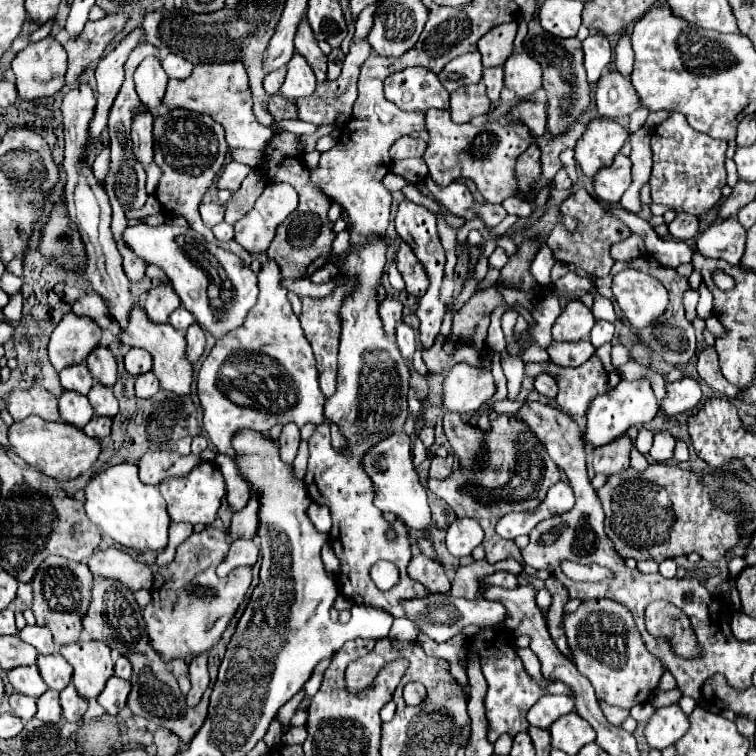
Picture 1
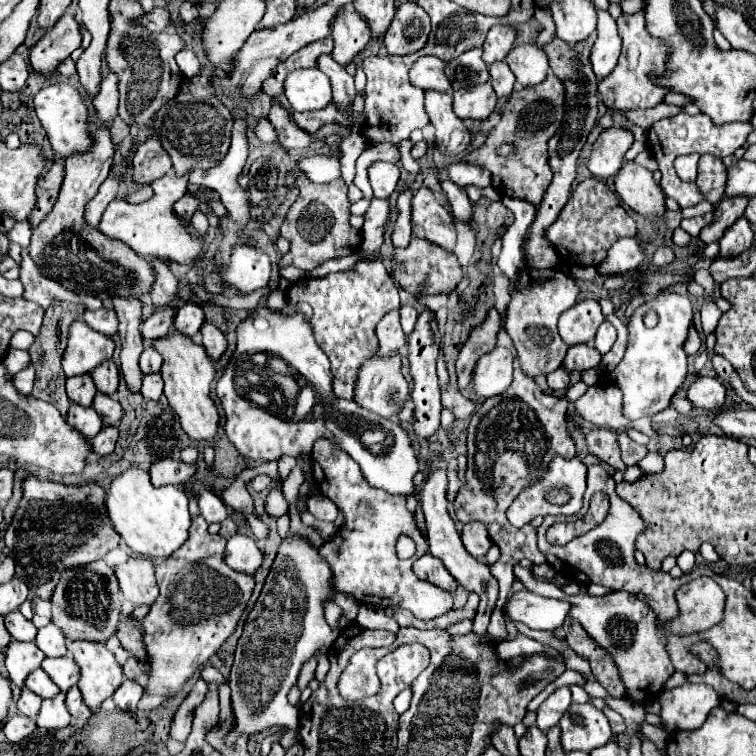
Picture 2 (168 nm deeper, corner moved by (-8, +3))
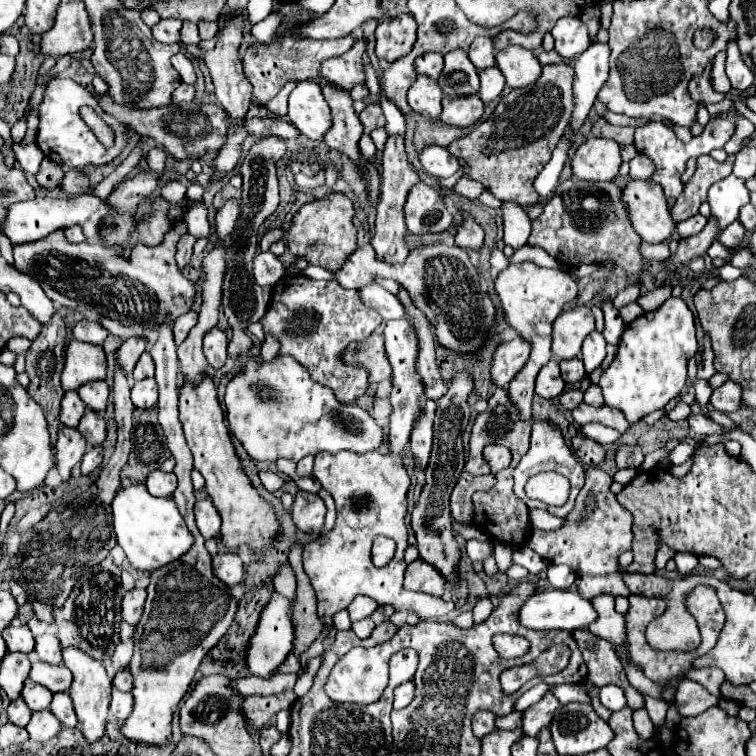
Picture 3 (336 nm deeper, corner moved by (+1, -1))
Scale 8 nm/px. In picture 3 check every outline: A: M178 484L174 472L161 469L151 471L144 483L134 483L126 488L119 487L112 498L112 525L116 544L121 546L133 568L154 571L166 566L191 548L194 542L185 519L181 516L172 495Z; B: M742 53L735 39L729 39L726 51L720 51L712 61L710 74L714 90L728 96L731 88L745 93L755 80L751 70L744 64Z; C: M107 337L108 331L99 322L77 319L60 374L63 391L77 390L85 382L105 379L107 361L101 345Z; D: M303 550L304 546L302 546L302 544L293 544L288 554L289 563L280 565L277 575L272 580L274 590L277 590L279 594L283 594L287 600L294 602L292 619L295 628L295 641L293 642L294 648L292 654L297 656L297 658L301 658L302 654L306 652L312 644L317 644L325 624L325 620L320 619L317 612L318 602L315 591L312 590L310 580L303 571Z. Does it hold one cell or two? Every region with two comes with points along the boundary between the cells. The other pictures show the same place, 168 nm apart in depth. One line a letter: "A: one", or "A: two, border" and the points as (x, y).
A: two, border (145, 483), (146, 489), (153, 495), (171, 497)
B: two, border (726, 51), (725, 73), (731, 87)
C: two, border (72, 337), (74, 336), (81, 341), (100, 345)
D: two, border (290, 563), (290, 567), (296, 576), (294, 602)

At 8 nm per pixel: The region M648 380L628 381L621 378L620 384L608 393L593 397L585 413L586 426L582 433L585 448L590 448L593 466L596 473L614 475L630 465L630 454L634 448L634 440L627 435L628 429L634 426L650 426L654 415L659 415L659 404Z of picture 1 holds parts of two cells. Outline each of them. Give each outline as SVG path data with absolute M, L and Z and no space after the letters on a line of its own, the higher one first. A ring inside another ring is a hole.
M621 378L620 384L608 393L593 397L593 401L588 404L587 413L585 413L586 426L582 433L582 440L585 448L591 450L595 447L601 447L616 441L618 437L627 434L628 429L634 426L650 426L650 421L654 415L659 415L659 404L650 386L648 380L628 381Z
M625 434L616 441L601 447L592 449L593 466L596 473L602 475L614 475L630 465L630 454L634 448L634 440Z

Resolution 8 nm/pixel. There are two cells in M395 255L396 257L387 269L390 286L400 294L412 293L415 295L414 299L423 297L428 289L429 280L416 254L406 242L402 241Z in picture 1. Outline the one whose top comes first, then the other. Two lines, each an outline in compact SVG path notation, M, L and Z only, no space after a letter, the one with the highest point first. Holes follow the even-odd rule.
M402 241L395 255L398 271L406 284L406 295L412 293L415 295L414 299L423 297L428 289L429 280L416 254L406 242Z
M396 257L392 261L391 265L387 269L387 275L388 275L388 281L390 286L395 288L396 291L398 291L400 294L405 293L405 282L404 278L402 278L402 275L400 275L397 265L396 265Z

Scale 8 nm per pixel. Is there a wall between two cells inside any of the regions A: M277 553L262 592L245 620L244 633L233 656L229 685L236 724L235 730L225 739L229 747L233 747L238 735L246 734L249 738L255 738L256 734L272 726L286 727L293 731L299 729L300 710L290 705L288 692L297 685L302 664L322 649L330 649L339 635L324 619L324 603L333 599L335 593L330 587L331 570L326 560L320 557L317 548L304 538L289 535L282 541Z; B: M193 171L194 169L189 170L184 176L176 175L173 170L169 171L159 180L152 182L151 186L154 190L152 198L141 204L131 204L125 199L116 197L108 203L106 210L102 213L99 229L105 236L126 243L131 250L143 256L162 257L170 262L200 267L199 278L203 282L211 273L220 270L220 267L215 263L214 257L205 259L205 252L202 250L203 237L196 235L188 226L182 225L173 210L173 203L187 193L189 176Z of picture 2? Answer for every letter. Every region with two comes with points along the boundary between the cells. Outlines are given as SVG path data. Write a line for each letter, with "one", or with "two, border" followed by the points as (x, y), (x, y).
A: one
B: one

